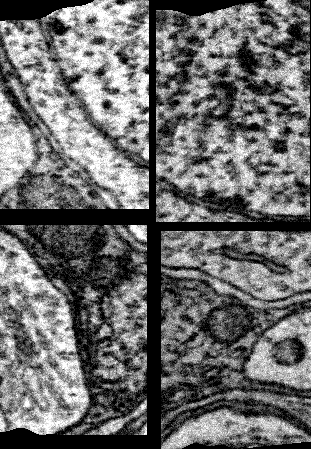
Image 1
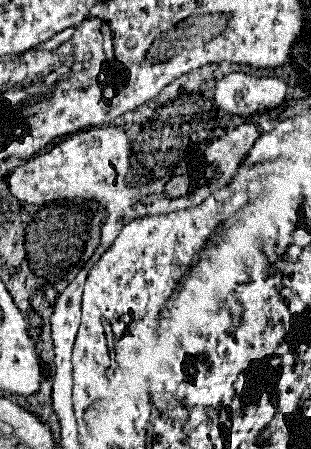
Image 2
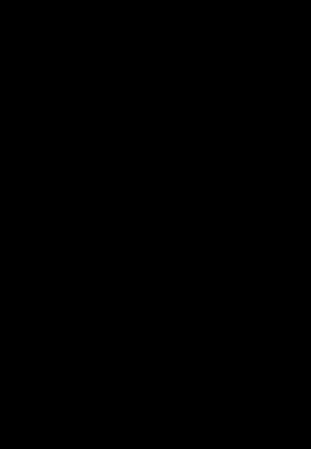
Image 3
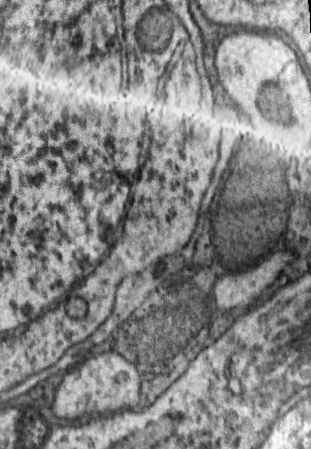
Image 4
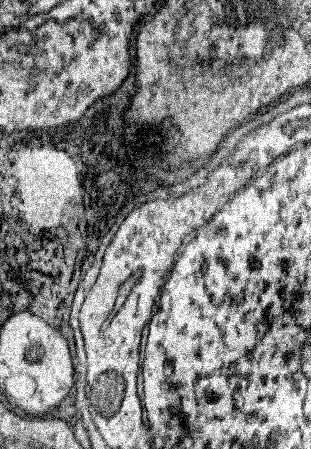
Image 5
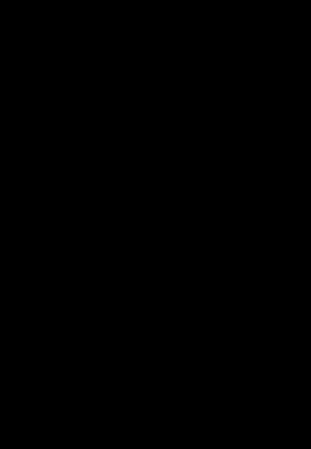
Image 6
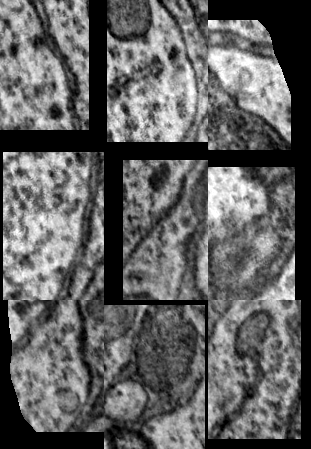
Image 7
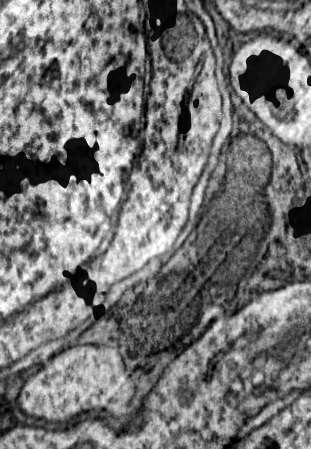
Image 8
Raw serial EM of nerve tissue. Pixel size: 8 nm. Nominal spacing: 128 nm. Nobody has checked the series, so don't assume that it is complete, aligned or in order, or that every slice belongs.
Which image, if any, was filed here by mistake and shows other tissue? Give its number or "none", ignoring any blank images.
none

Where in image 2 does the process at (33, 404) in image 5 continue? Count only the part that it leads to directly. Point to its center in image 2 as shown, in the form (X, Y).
(6, 360)

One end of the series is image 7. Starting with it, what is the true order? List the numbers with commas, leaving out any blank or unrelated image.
7, 2, 4, 8, 1, 5

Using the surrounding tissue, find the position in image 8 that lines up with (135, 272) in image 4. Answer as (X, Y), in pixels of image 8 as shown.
(121, 267)

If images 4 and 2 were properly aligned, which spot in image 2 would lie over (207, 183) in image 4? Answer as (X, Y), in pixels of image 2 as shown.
(103, 266)

